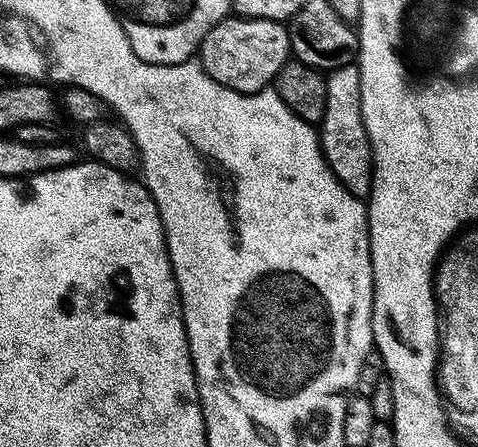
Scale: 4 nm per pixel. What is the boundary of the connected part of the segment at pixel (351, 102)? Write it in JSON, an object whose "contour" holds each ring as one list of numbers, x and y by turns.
{"contour":[[356,62,349,63,345,67,340,67,328,72,325,80,325,116,321,118,319,124,319,138,321,146,326,152,331,153,337,159,328,160,331,173,342,185,349,190,352,195,358,197,368,196,371,185,373,184,373,153,368,149,362,149,354,159,341,159,345,151,337,147,340,139,350,139,349,147,357,151,363,147,362,140,365,139,365,122,361,112,361,86,359,85,359,69]]}

